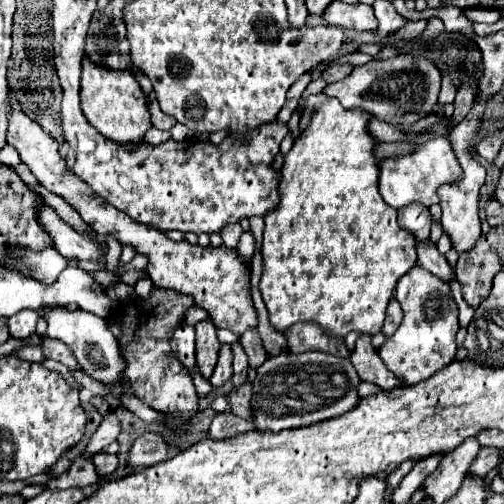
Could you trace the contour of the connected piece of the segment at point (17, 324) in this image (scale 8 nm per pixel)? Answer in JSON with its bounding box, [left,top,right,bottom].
[8,311,38,339]

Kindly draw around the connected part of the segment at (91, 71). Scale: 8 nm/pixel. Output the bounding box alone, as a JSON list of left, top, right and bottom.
[80,57,152,145]

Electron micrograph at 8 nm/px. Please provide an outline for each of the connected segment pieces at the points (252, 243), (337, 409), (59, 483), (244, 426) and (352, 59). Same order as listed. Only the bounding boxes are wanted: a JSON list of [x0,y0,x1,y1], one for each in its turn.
[[236,231,256,265],[252,351,362,433],[46,459,102,489],[208,413,254,439],[337,52,373,66]]

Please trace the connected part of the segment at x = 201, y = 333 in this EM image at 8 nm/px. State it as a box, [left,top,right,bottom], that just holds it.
[196,321,220,379]

